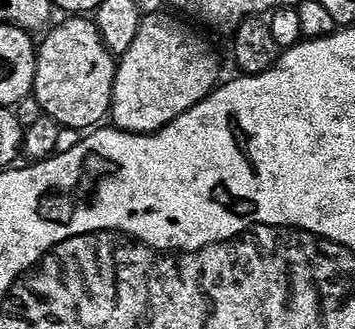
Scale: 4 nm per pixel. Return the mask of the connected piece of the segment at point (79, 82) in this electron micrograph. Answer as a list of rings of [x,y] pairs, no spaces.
[[[69,17],[66,19],[69,19],[66,23],[59,24],[57,28],[54,26],[48,32],[50,35],[42,43],[40,40],[37,47],[37,72],[33,82],[33,94],[37,96],[42,112],[53,118],[61,128],[85,133],[104,124],[101,123],[104,119],[106,122],[110,118],[113,110],[113,86],[117,76],[118,60],[101,39],[93,21],[85,17]]]

